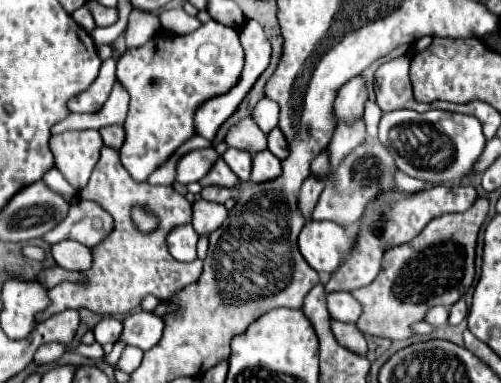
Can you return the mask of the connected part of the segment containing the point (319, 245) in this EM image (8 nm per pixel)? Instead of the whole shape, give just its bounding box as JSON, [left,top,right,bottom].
[299,220,357,272]

